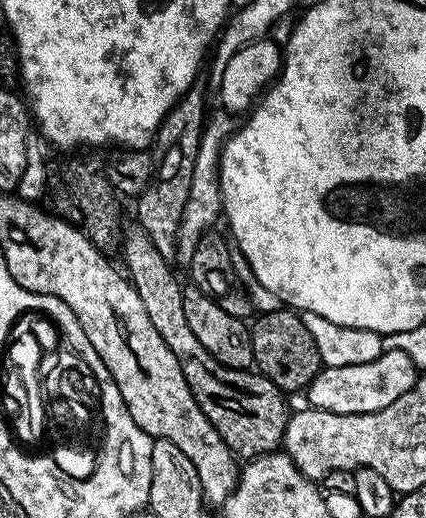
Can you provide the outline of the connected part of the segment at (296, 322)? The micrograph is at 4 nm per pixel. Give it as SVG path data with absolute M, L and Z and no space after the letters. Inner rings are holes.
M282 307L270 313L262 313L257 319L251 325L253 365L286 395L292 395L296 389L308 390L309 384L315 380L323 366L319 347L315 347L315 339L311 339L311 331L307 331L301 313Z

